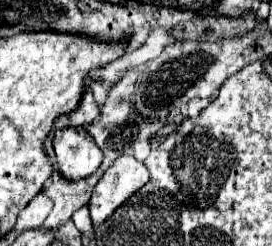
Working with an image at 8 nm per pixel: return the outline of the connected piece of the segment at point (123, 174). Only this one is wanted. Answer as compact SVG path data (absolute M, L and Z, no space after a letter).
M121 156L109 166L103 178L97 182L93 196L89 200L91 220L101 224L109 218L131 194L135 194L141 186L149 182L149 172L143 162L133 156Z

